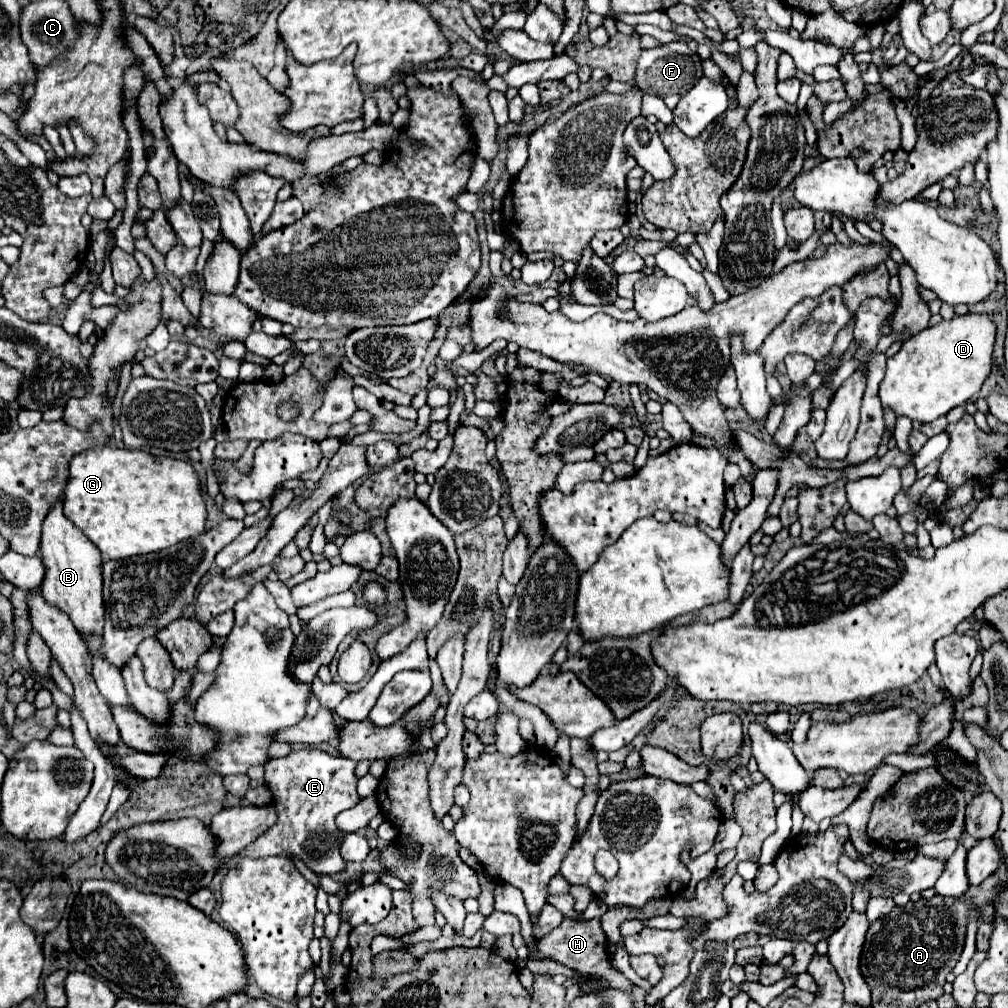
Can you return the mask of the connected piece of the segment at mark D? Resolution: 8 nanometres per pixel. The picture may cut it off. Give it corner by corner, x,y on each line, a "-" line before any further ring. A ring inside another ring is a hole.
986,314
956,316
950,322
940,322
912,336
888,358
886,376
878,390
882,408
890,408
896,418
908,416
912,422
926,424
966,404
980,392
980,386
990,374
994,336
996,326

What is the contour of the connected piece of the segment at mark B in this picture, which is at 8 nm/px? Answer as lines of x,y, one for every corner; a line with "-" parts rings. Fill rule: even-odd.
62,500
52,506
42,524
42,544
40,552
46,564
46,576
42,582
42,596
52,606
66,612
84,638
102,636
104,628
104,600
102,600
102,556
92,542
72,526
72,522
62,514

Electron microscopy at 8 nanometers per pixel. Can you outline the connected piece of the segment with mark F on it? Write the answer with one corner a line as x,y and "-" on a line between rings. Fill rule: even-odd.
676,40
670,44
662,44
652,50
644,50
640,54
640,58
636,62
636,74
630,84
640,88
646,94
654,94
654,96
662,98
664,104
670,110
674,110
674,106
682,98
682,94
686,94
686,90
690,90
690,86
694,86
694,82
698,82
698,78
702,78
702,70
696,70
696,62
700,64
702,60
696,52
692,52
688,48
686,42

